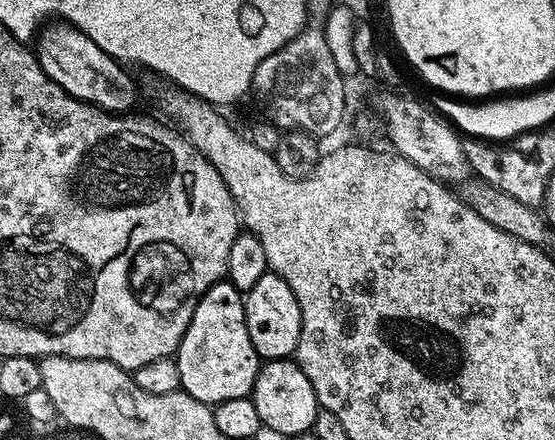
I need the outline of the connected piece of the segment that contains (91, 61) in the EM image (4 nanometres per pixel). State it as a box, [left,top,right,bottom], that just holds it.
[36,24,134,112]

